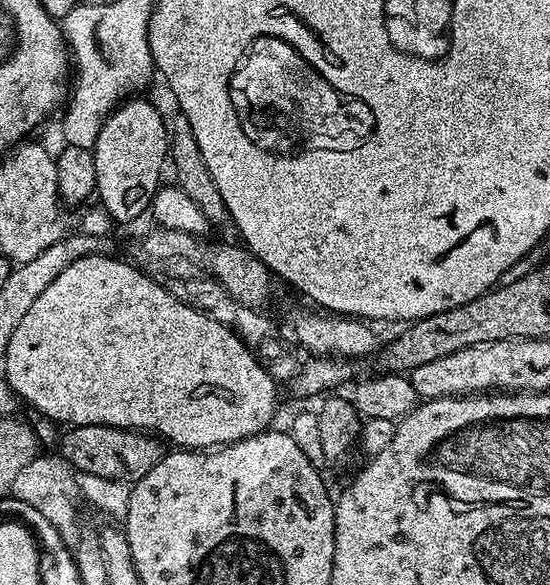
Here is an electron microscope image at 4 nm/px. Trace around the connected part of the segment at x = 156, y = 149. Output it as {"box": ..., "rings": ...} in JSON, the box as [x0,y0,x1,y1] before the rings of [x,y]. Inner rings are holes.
{"box":[92,99,170,223],"rings":[[[129,99],[110,114],[92,150],[96,169],[96,197],[101,208],[115,223],[134,221],[154,204],[162,181],[162,168],[168,165],[170,139],[168,121],[150,101]]]}

